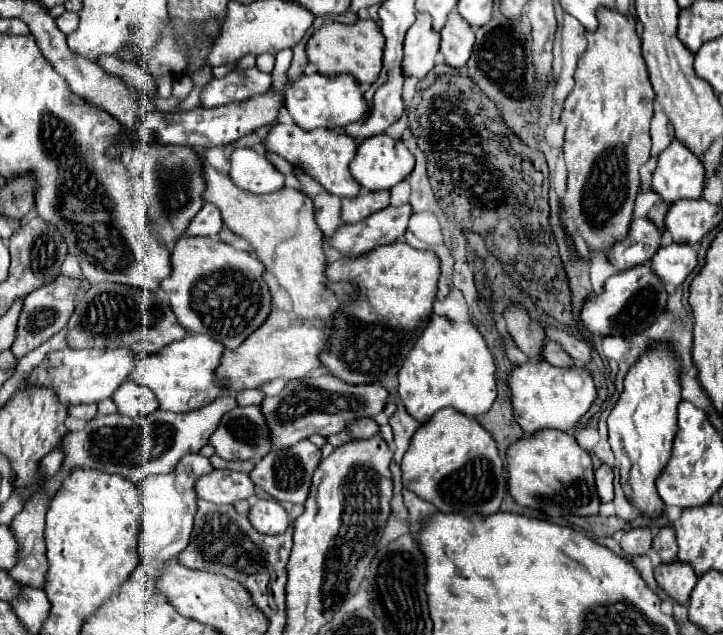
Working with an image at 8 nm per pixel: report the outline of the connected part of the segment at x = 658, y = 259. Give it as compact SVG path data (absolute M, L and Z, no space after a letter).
M679 243L659 247L659 251L651 259L651 269L655 271L655 275L659 275L667 291L683 285L683 281L695 269L695 265L697 265L695 249Z

